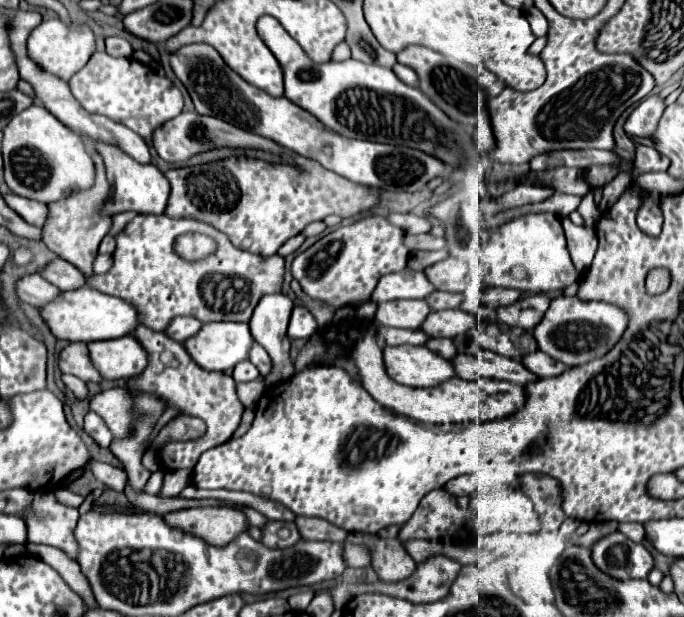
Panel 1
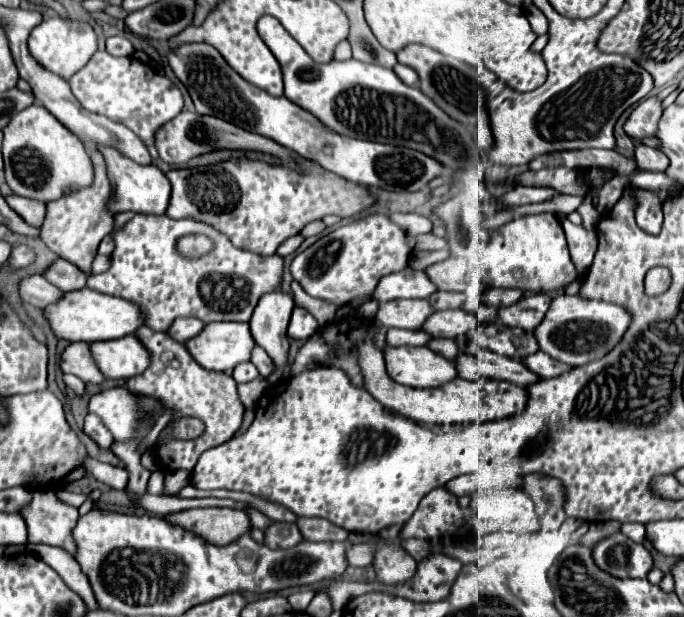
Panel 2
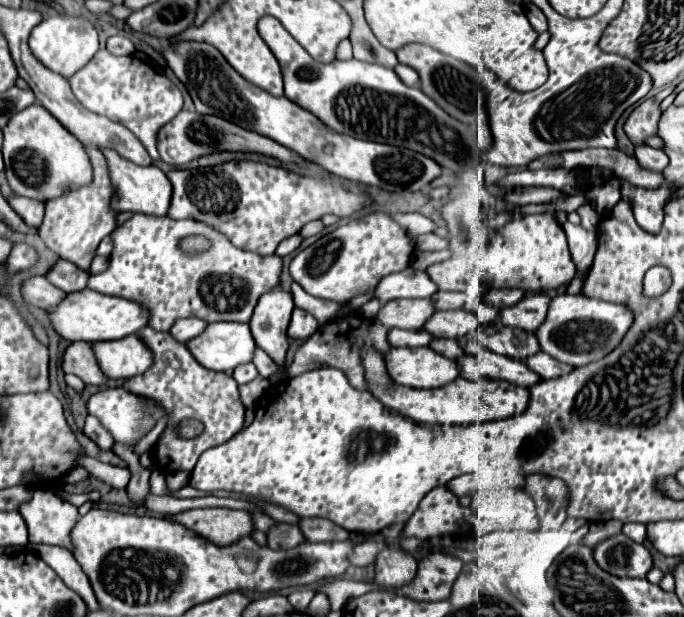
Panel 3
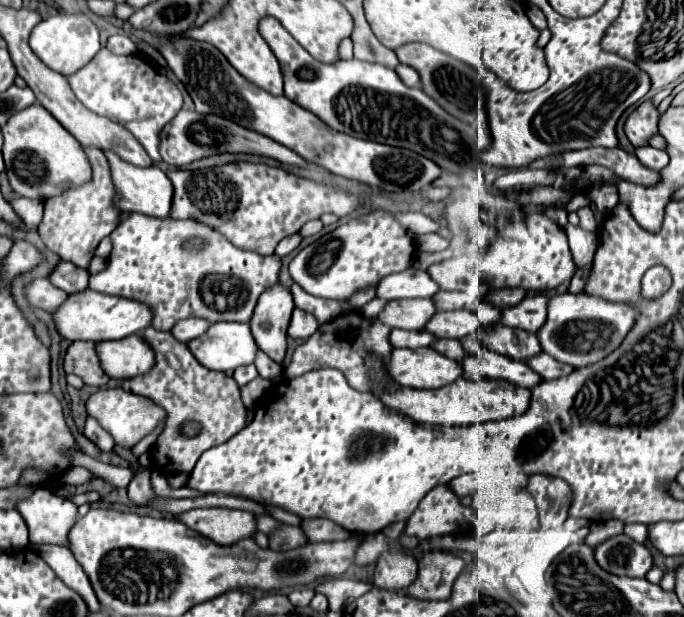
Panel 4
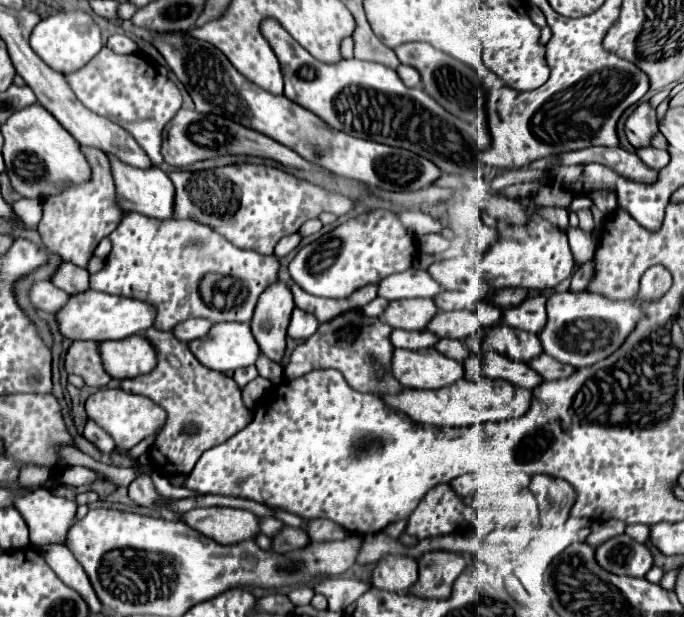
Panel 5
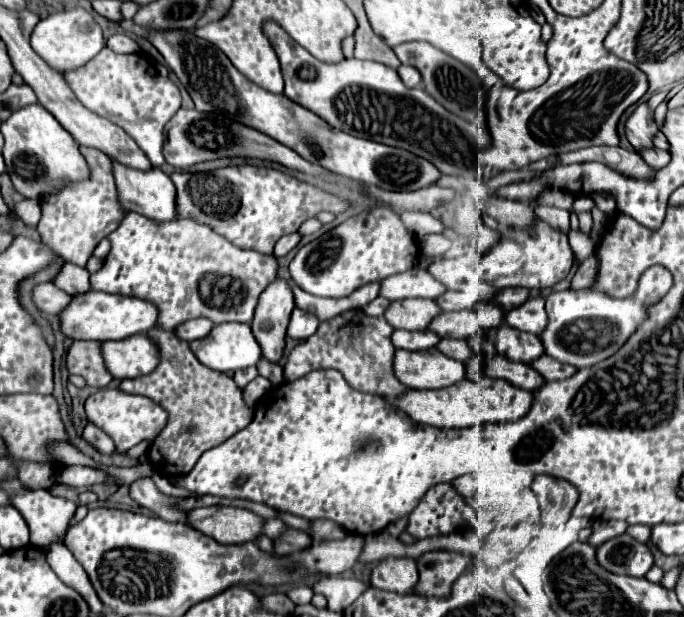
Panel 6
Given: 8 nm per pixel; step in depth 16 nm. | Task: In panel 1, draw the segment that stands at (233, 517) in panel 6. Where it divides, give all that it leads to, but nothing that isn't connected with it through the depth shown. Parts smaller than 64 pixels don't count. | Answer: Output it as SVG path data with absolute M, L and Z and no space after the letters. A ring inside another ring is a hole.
M206 506L206 508L186 508L164 514L164 522L170 528L178 528L204 540L210 546L226 546L234 536L246 530L248 522L240 510Z

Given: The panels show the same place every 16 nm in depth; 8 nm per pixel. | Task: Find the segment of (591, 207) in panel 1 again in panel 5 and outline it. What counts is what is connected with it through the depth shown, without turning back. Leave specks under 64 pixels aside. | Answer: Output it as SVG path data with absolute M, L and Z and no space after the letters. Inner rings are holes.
M581 210L577 212L579 217L579 227L586 232L591 232L594 229L595 222L591 210Z

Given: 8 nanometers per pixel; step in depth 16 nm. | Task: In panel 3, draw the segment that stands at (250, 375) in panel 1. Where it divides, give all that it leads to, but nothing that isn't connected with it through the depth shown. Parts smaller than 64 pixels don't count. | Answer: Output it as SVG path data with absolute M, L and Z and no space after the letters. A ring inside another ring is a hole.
M240 364L236 370L234 370L234 380L238 384L246 384L250 380L254 380L258 376L258 370L254 364Z

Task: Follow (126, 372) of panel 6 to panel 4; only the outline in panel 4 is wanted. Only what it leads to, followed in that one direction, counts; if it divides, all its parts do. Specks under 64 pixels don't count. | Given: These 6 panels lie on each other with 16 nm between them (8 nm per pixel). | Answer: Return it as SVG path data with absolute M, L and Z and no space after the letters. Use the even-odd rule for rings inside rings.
M126 336L124 340L98 342L96 354L110 378L126 380L148 372L154 366L154 352L142 336Z

